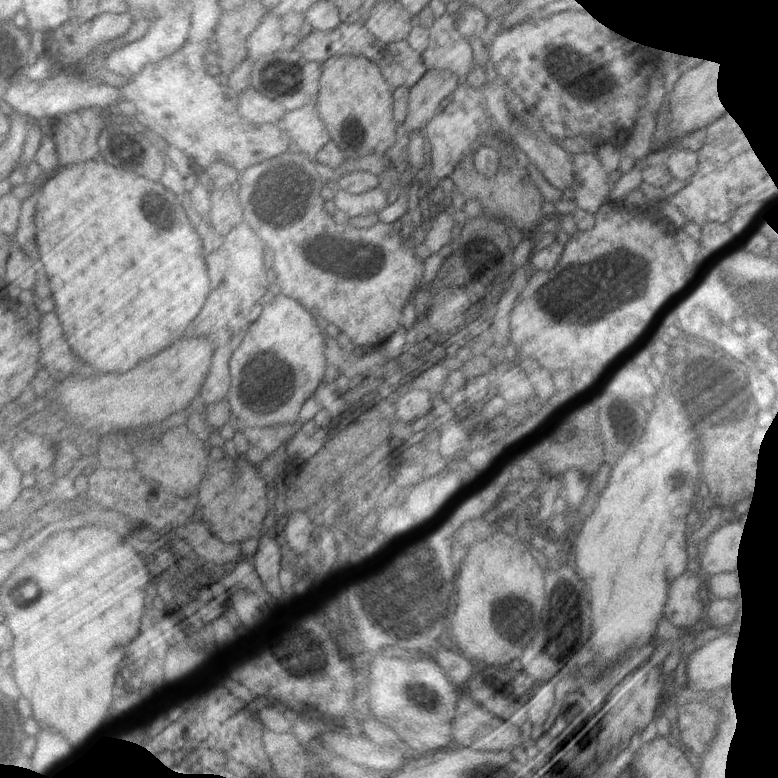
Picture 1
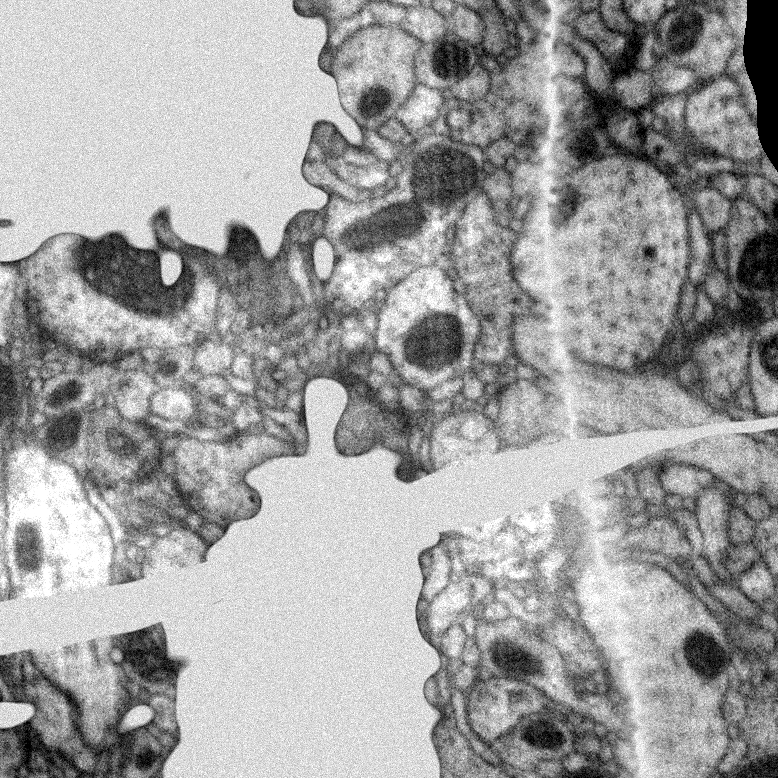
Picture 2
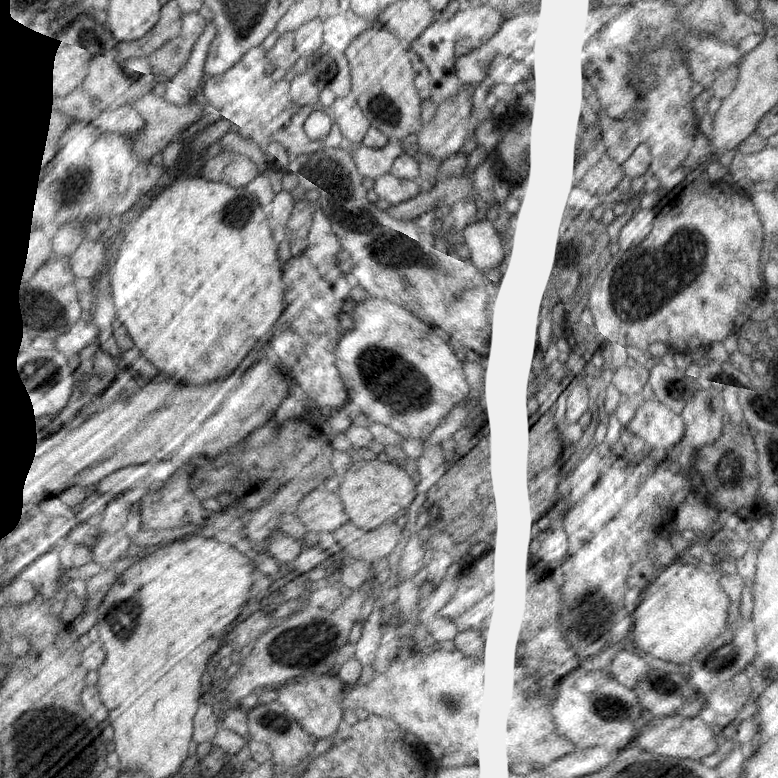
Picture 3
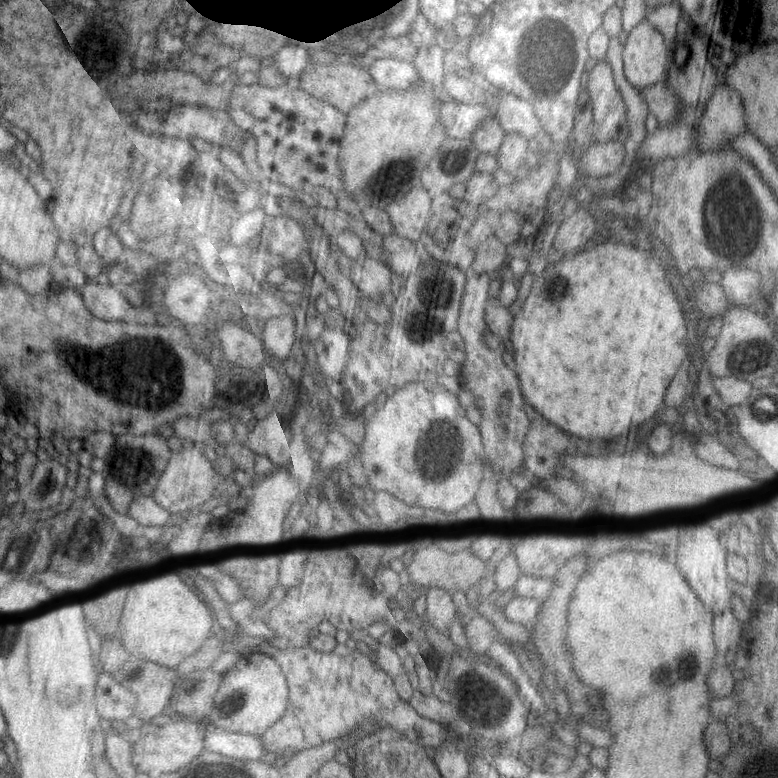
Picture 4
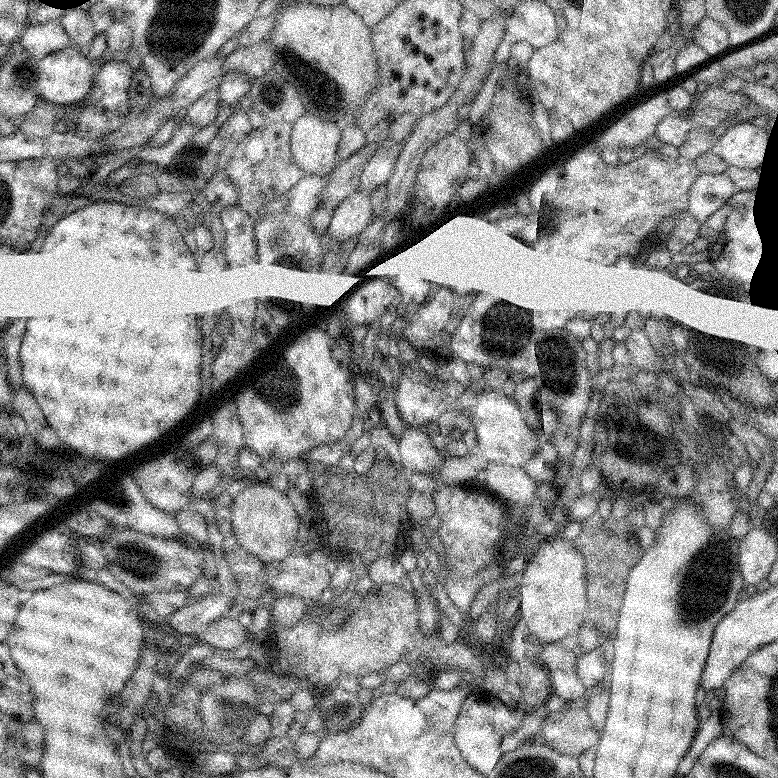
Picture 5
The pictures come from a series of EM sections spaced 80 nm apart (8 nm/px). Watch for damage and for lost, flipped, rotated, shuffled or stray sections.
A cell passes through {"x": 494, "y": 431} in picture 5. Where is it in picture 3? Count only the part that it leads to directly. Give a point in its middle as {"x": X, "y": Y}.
{"x": 657, "y": 426}

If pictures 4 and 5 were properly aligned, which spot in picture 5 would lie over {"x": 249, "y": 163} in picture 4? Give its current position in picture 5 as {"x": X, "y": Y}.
{"x": 468, "y": 77}

